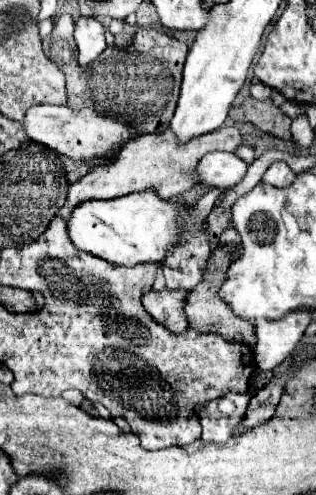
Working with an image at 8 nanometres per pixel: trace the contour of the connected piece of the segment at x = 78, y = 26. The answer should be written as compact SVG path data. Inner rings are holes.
M79 17L75 21L75 43L77 43L77 51L79 51L79 55L77 55L79 65L87 67L107 47L105 27L93 17Z

